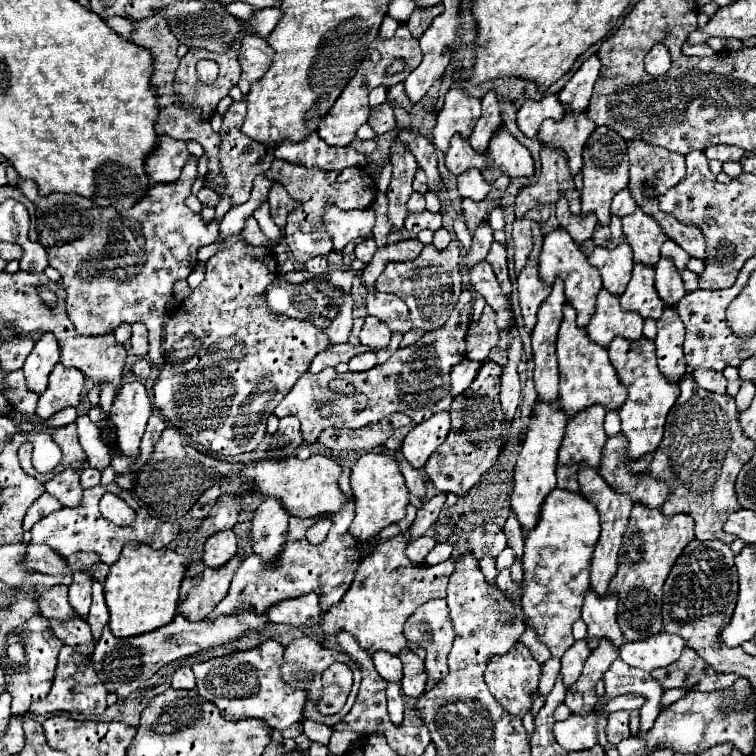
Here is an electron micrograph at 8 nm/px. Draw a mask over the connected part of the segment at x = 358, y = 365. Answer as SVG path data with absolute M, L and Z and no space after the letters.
M367 351L367 353L359 353L349 361L349 371L369 371L377 365L377 357L375 353Z

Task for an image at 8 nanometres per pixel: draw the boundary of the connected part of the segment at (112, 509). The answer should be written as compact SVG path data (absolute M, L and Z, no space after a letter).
M105 495L99 503L101 513L115 525L129 525L135 519L135 511L117 495Z

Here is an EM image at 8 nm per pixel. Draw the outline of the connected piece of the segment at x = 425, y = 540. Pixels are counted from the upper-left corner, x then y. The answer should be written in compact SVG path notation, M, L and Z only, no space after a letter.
M423 535L421 539L415 539L415 541L411 541L409 545L407 545L407 551L405 551L405 555L413 561L413 563L423 563L425 561L425 557L427 557L427 553L435 547L435 537L427 537L427 535Z

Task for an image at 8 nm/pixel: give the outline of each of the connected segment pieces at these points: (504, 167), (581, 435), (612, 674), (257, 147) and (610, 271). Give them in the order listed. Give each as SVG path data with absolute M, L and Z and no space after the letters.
M501 127L497 131L497 135L491 139L487 153L493 159L491 167L483 171L489 185L493 185L495 183L493 179L497 179L501 175L515 179L515 177L531 177L535 171L533 159L531 159L531 153L527 151L527 147L517 143L509 135L509 131L505 131L505 127Z
M589 407L567 423L565 439L561 443L557 459L559 465L585 463L587 467L597 467L601 463L601 449L607 441L603 419L603 407Z
M617 659L613 665L607 669L603 675L605 681L605 697L613 699L623 693L637 693L645 695L645 709L647 717L643 717L643 707L641 707L641 731L639 735L643 737L650 730L659 715L659 699L663 695L661 685L651 677L651 673L645 673L637 667L629 667L625 661Z
M233 103L229 107L229 111L223 115L223 127L219 131L221 135L221 169L223 169L223 175L225 175L225 181L227 185L221 189L223 197L231 197L233 199L233 205L241 205L245 201L249 201L249 195L251 195L251 187L253 187L253 179L259 175L259 173L265 173L269 171L275 155L273 155L273 147L267 147L263 143L257 143L253 139L249 139L247 135L241 133L239 129L239 121L245 119L245 103Z
M625 241L621 247L615 247L609 251L607 247L595 247L595 251L589 257L589 263L599 269L603 289L607 289L613 295L623 295L625 287L631 279L633 271L633 257L629 255L629 247L625 247Z

